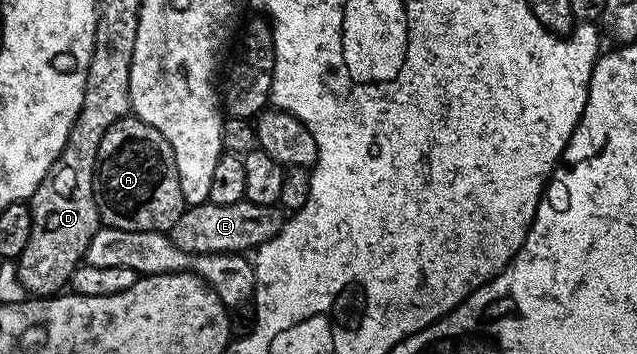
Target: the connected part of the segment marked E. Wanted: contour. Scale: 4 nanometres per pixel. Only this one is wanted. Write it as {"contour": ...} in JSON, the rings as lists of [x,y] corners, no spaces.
{"contour":[[[246,200],[237,204],[213,204],[205,201],[200,206],[187,206],[177,224],[173,224],[169,237],[177,244],[177,248],[181,248],[188,256],[243,254],[254,251],[273,236],[277,236],[284,221],[284,211],[278,205],[262,206]]]}

